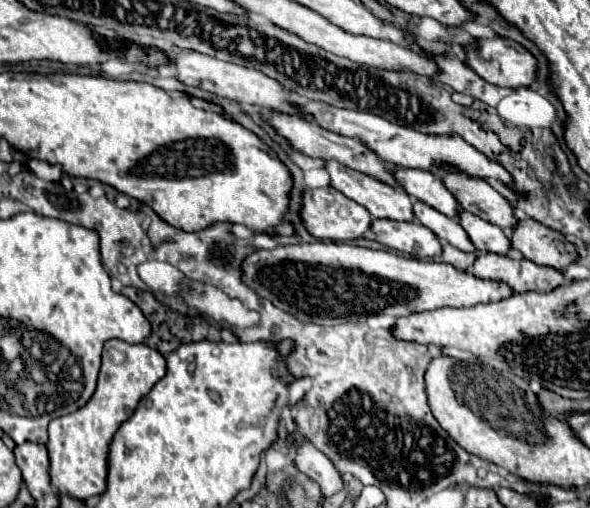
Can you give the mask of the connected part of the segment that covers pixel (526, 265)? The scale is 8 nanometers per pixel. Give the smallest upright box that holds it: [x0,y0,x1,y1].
[472,253,566,293]

